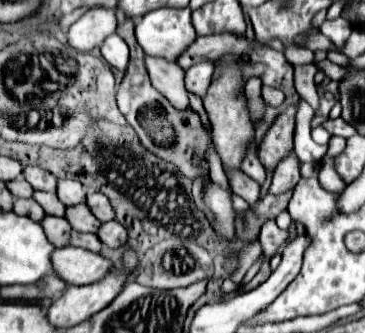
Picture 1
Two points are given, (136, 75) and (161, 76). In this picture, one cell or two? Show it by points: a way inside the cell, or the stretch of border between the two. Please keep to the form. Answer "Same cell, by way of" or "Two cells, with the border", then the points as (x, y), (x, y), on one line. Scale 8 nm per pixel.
Two cells, with the border (144, 55), (145, 67), (154, 88), (157, 88), (158, 92), (161, 92), (170, 101), (170, 104), (173, 104), (176, 108), (186, 109), (189, 107)

